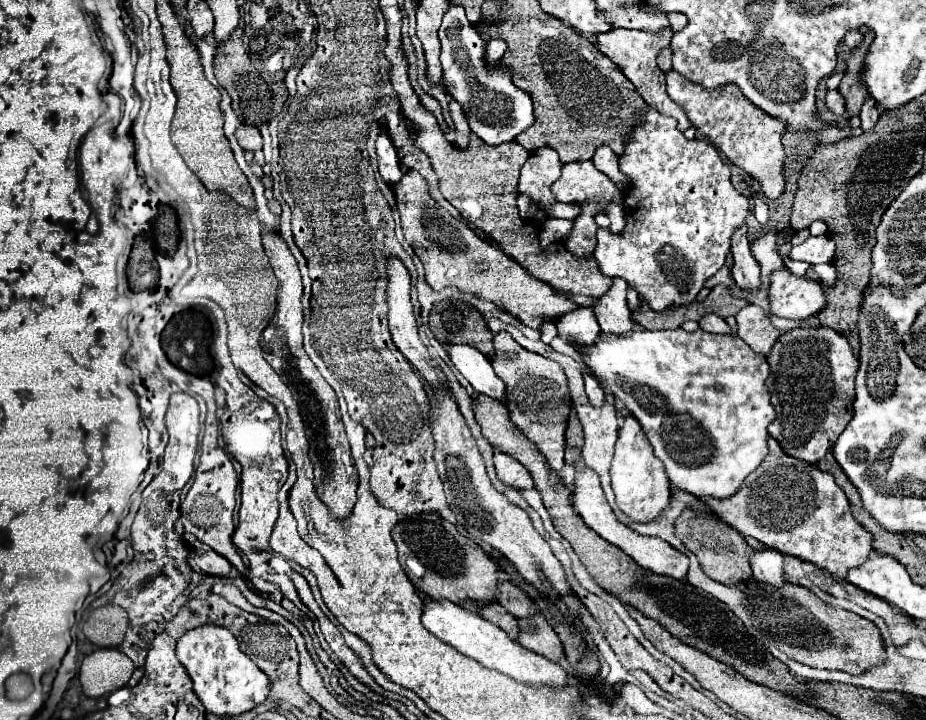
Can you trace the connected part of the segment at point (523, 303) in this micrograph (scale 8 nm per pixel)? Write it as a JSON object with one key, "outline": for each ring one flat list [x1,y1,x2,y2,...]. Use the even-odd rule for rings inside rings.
{"outline":[[406,171,394,187,396,207,400,211,406,241,420,257,426,269,426,281,432,289,456,285,464,293,474,293,482,299,494,301,500,309,510,311,526,327,540,329,546,321,556,321,560,315,578,307,566,295,556,293,550,285,530,277,512,257,502,249,480,239,466,223,454,219,428,193,428,183,418,171]]}

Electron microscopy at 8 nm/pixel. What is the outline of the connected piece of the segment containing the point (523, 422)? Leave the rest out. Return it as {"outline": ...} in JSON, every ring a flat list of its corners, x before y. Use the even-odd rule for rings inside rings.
{"outline":[[500,331,494,337,494,357,492,367,496,375,506,385,506,407,510,419,520,431,536,445,536,449,548,459,552,469,562,469,564,465,564,431,570,413,570,393,562,367,538,353,532,353,518,345,508,331]]}

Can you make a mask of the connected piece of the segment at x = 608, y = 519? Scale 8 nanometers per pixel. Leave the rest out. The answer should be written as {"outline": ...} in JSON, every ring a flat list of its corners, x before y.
{"outline":[[584,463,578,465,576,469,576,477,574,477,574,491,572,491,572,507,574,511,584,519,584,523,588,527,592,527,602,539,606,539,608,543,620,547,626,555,630,555,640,567,644,569,650,569,658,575,668,575,668,577,674,577,674,579,680,579,684,581,686,577,686,571,688,571,688,557,674,549,668,541,660,539,660,537,648,537,648,535,640,535,636,533,634,529,630,529,628,525,620,523,618,517,614,515,612,507,608,505,606,497,604,497,604,491,600,487,600,479,596,475,596,471,592,471,590,467,586,467]]}

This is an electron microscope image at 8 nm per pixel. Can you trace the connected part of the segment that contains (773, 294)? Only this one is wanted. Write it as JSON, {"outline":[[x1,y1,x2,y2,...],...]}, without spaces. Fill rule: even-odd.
{"outline":[[786,269,772,275,772,285,768,293,772,301,772,313,786,319,804,319,822,311,826,305,824,291,818,281,808,277,798,277]]}

